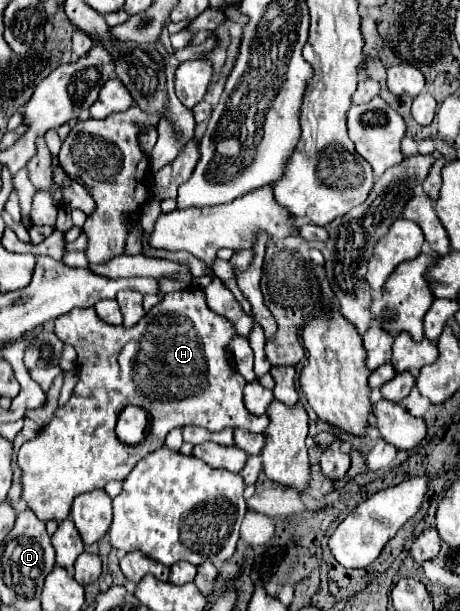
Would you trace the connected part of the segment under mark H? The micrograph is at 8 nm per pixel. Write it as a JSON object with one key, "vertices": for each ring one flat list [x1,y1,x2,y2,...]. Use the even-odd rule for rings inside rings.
{"vertices":[[186,288,184,292,170,292,164,296,146,316,132,328,112,326,98,318,94,308,76,308,62,318,54,320,54,334,76,348,78,358,78,384,62,410,54,412,54,418,44,426,36,438,22,444,18,452,18,464,22,468,22,500,36,512,44,522,66,520,70,514,72,500,82,492,92,492,104,488,110,480,124,480,132,468,146,454,154,452,164,444,164,438,174,428,202,426,218,432,226,426,244,428,248,432,264,432,268,426,268,416,254,416,246,410,242,400,242,390,246,380,230,366,228,342,236,334,234,326,222,316,214,314,204,300,200,288],[126,406,140,406,152,416,152,426,148,436,136,444,122,444,114,432,118,414]]}

